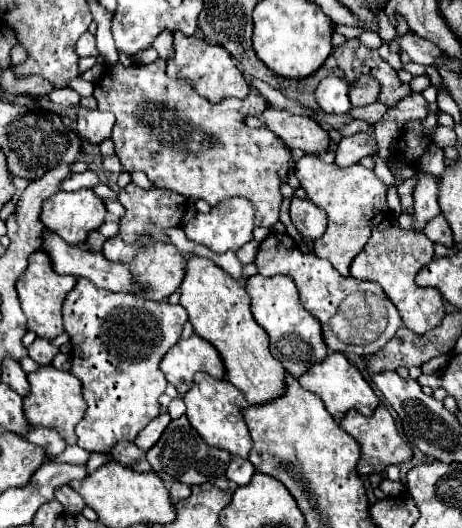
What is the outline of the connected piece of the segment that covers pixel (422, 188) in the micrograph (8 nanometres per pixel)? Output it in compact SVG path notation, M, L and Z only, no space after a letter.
M422 175L414 189L414 215L412 215L414 223L412 223L412 227L416 231L422 231L424 223L428 223L436 215L440 215L436 195L438 195L438 177Z

